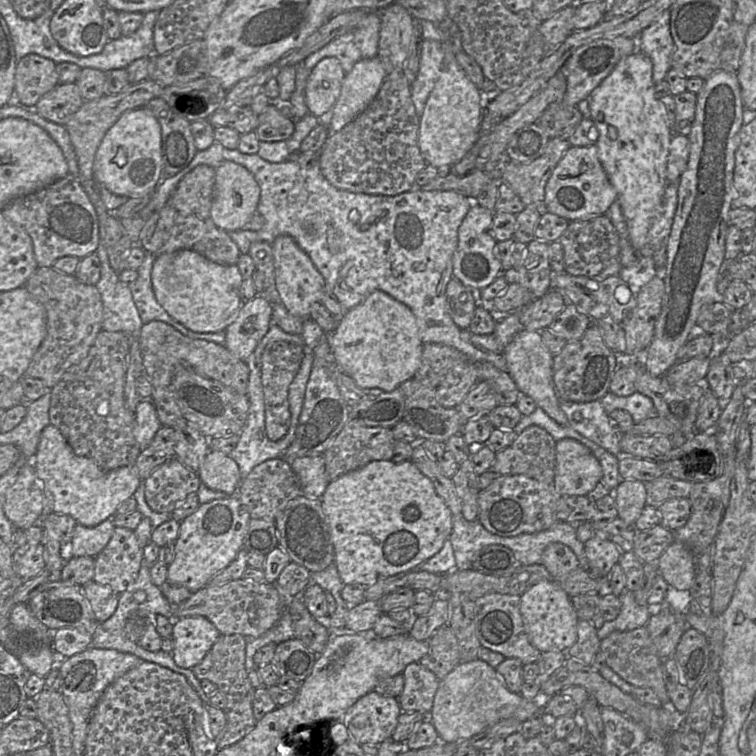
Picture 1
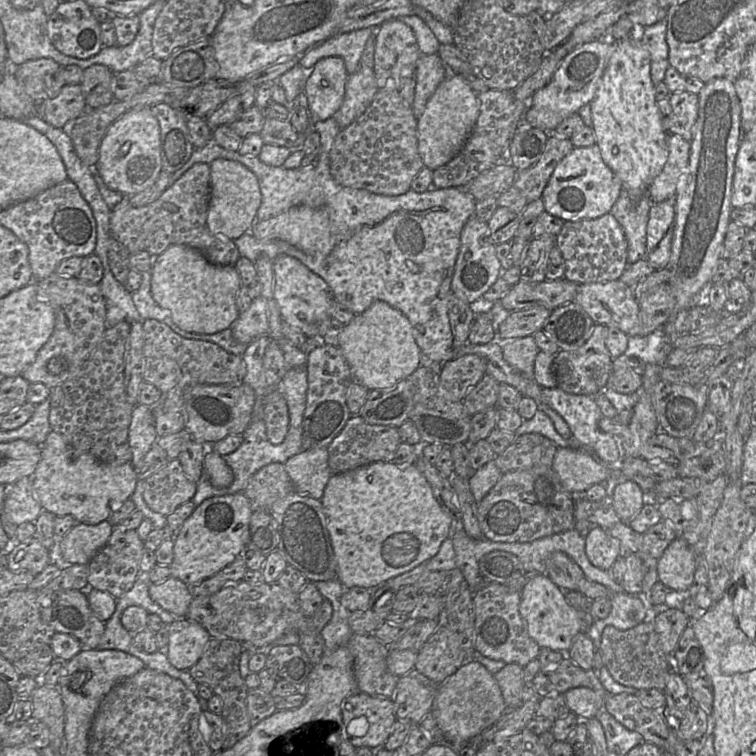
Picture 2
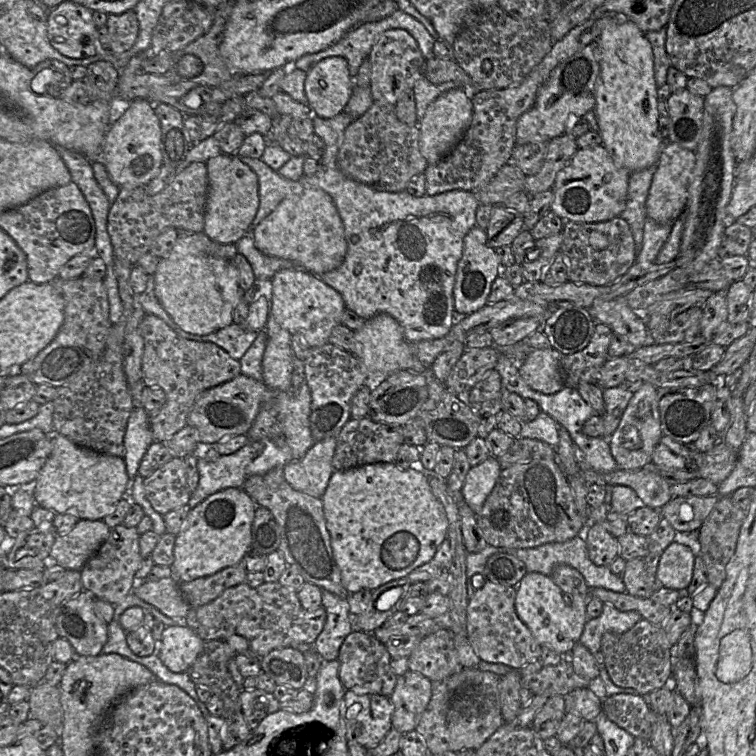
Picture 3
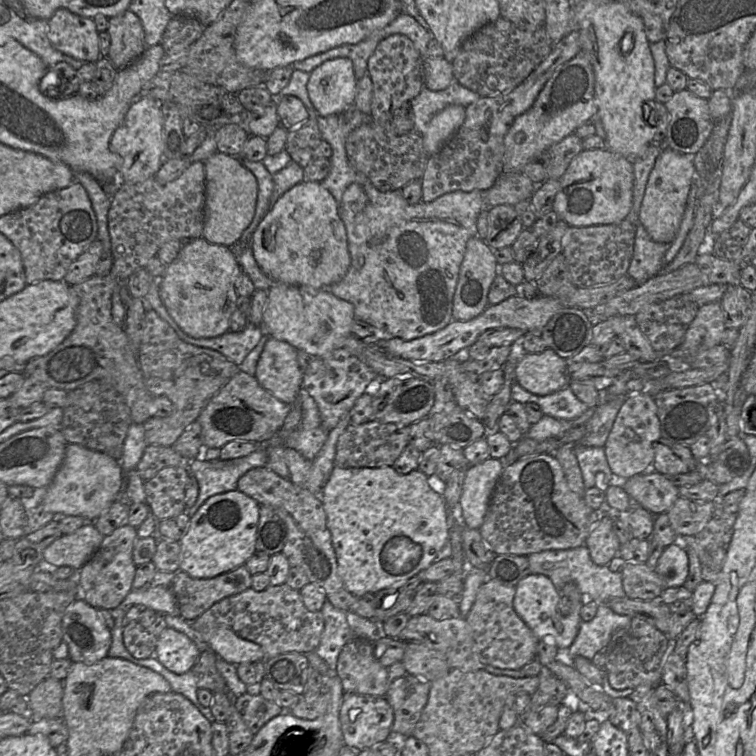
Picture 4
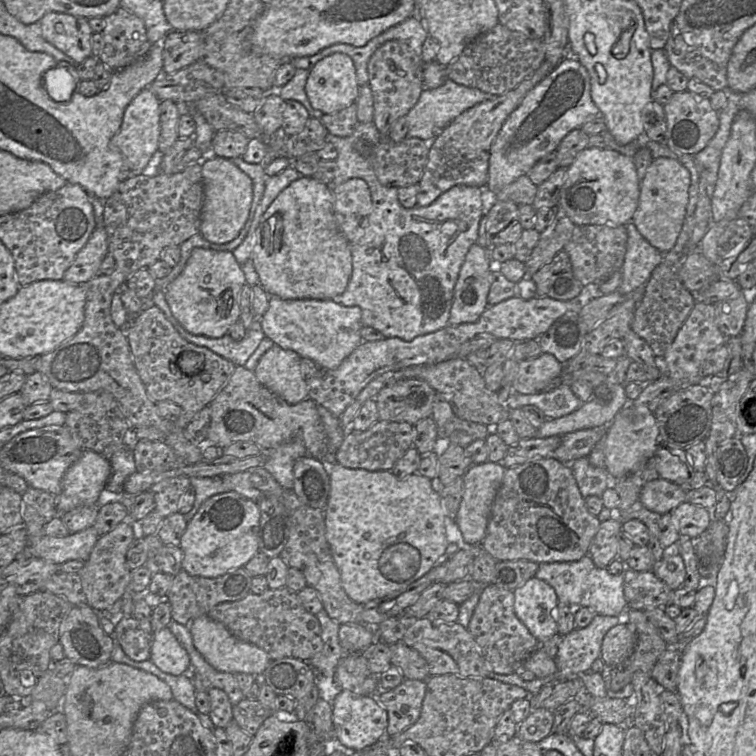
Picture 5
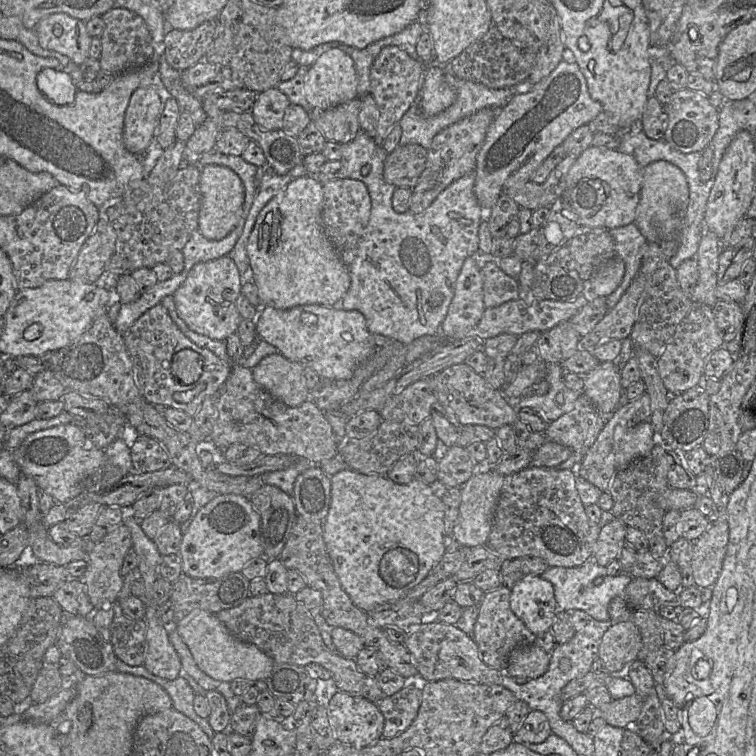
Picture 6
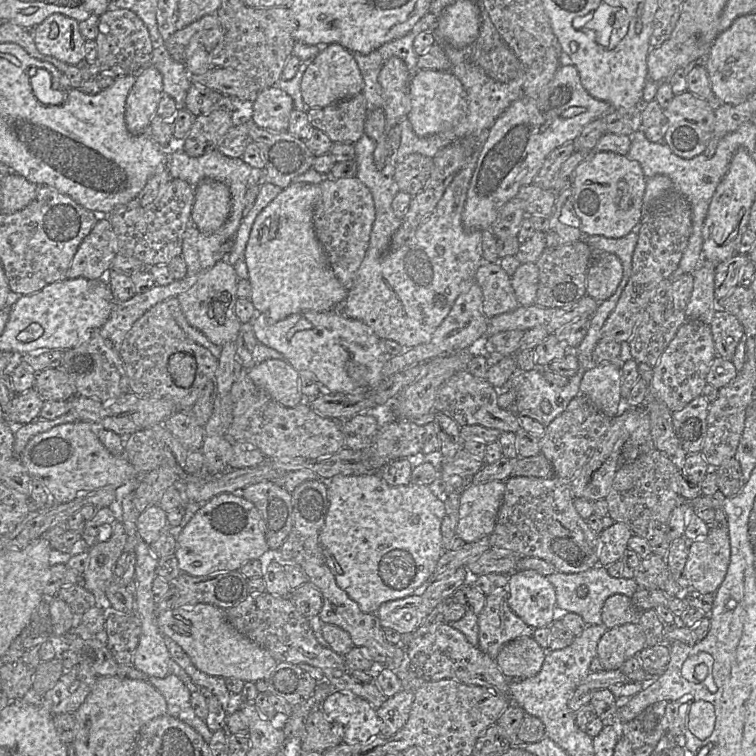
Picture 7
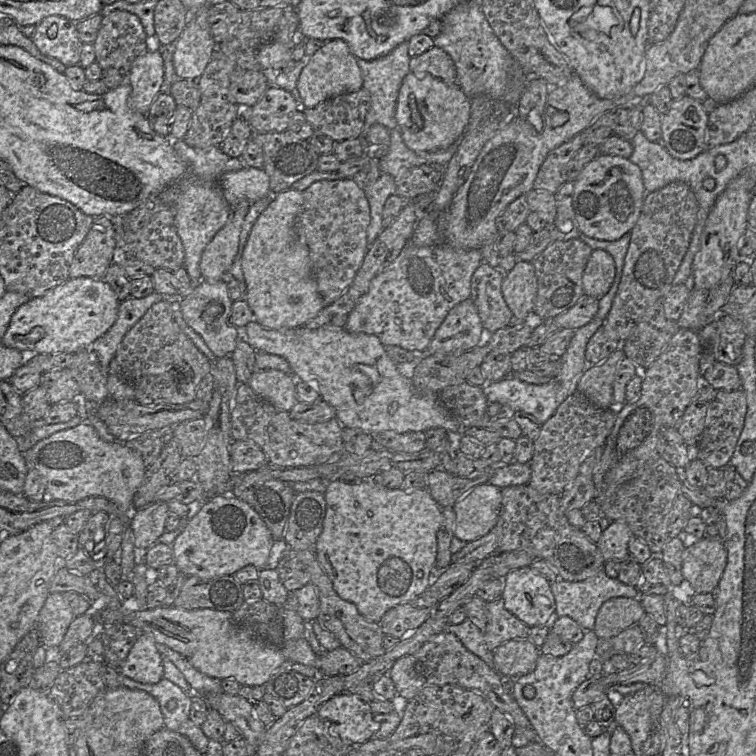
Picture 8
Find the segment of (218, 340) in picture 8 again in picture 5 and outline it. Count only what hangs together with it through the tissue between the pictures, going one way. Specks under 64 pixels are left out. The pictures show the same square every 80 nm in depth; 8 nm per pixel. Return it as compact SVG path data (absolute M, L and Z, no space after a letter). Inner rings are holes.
M194 248L180 275L164 289L172 315L191 334L220 338L240 319L240 293L246 283L233 251Z

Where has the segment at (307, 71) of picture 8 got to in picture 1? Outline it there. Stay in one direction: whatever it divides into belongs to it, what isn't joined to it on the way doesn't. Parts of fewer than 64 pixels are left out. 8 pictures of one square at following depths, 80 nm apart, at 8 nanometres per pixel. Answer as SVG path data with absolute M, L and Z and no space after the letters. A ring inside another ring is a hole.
M336 57L321 59L311 70L304 90L310 114L325 119L341 92L345 72Z

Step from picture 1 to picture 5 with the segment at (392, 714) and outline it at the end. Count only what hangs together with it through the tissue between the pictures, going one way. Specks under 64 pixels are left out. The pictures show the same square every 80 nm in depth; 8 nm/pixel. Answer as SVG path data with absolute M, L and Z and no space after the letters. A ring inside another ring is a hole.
M342 690L332 702L332 719L334 738L355 751L369 748L386 736L388 713L375 696Z

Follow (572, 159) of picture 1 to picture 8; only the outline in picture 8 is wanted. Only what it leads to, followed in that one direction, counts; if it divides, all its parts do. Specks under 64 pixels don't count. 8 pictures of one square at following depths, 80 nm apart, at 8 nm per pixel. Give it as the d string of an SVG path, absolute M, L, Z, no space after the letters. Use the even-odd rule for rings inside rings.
M600 153L574 180L573 209L579 230L597 240L618 240L635 226L644 198L641 169L627 158Z

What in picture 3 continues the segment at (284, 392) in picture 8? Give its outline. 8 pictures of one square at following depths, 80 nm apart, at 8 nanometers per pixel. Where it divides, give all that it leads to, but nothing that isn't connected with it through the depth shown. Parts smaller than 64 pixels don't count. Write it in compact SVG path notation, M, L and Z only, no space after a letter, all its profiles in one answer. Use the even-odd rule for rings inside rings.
M257 281L260 294L269 302L269 315L266 324L266 348L262 359L262 381L275 392L288 391L293 372L293 351L291 333L283 329L270 313L272 281Z

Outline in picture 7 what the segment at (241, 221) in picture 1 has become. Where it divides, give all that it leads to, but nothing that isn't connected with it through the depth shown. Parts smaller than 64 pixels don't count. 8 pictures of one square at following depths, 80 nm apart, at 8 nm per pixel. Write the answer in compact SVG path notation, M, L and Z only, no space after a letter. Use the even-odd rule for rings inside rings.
M206 178L195 190L191 223L203 234L210 235L226 222L231 209L229 188L222 182Z

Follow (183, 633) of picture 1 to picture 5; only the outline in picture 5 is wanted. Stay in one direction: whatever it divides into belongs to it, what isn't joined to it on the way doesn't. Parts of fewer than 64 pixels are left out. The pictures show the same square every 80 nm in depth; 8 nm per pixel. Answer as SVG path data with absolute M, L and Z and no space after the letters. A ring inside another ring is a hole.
M168 627L154 633L150 660L163 672L178 676L190 667L190 657Z

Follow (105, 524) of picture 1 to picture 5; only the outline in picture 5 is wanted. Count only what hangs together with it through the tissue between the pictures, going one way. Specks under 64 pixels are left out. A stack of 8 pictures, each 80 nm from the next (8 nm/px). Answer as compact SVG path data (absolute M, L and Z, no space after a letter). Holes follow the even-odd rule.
M29 487L21 495L23 527L27 532L28 546L33 556L57 565L69 560L88 559L99 539L94 526L82 531L70 533L65 537L52 537L44 533L45 521L38 512L37 497L41 490Z

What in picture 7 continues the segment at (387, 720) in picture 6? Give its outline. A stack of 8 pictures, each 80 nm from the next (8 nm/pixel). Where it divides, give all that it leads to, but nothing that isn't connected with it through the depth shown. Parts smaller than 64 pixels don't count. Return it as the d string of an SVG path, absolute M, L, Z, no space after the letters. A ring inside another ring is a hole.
M405 687L392 697L388 697L377 709L377 714L382 722L379 736L390 737L405 725L414 701L414 688Z

